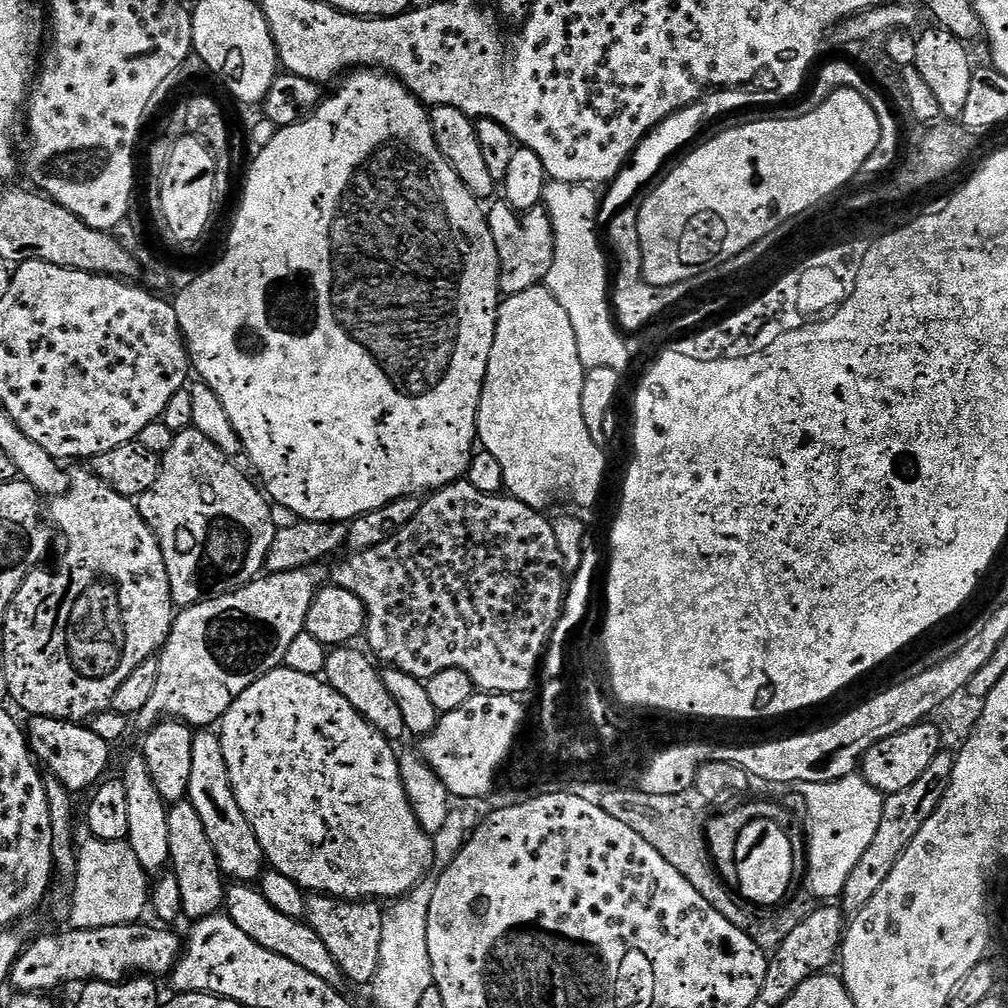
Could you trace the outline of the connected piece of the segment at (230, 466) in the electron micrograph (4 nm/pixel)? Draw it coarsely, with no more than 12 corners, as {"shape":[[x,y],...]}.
{"shape":[[197,428],[138,498],[172,603],[265,571],[278,521]]}

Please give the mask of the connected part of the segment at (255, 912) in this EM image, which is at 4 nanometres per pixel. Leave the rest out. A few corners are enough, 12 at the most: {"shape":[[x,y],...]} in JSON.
{"shape":[[236,882],[226,914],[258,946],[330,986],[338,962],[303,919],[274,910],[259,887]]}

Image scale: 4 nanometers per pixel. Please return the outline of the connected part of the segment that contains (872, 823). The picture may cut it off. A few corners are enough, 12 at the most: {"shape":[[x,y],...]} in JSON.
{"shape":[[860,774],[793,784],[807,891],[843,897],[885,795]]}

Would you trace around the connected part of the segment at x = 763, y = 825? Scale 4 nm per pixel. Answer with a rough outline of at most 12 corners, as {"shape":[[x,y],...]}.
{"shape":[[771,820],[738,838],[735,887],[747,903],[793,891],[794,850]]}

